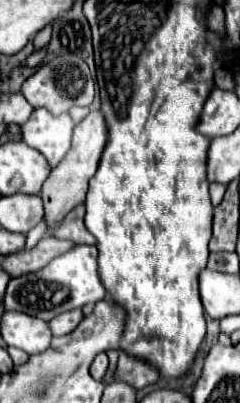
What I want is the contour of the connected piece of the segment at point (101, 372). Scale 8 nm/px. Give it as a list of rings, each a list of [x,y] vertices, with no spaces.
[[[97,354],[95,360],[93,360],[93,364],[91,364],[91,376],[93,376],[95,380],[103,380],[103,376],[105,376],[105,372],[107,372],[107,366],[109,366],[107,354]]]

